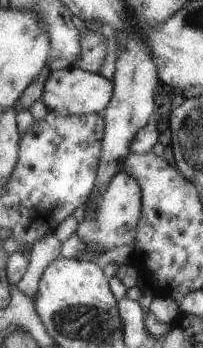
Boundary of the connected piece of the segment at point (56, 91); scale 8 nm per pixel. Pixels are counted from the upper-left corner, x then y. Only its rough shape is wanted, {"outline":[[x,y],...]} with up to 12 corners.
{"outline":[[78,67],[52,71],[42,101],[59,115],[104,113],[114,81]]}

